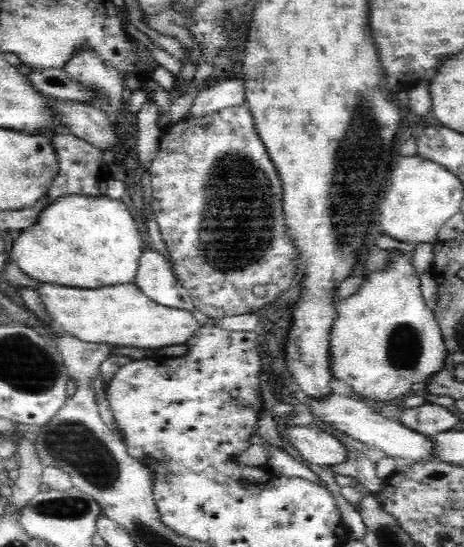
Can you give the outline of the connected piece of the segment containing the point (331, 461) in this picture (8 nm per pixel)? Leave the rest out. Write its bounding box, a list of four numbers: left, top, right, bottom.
[282,423,347,467]

